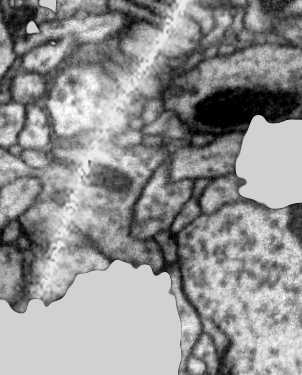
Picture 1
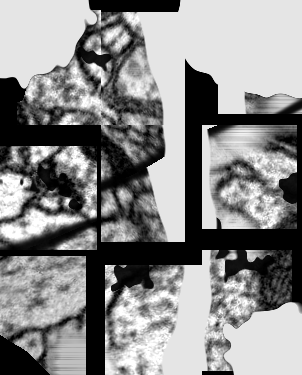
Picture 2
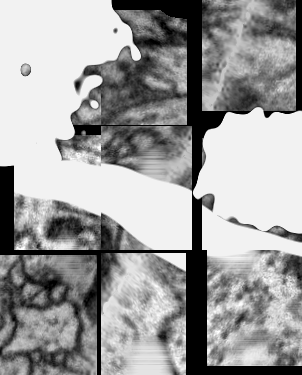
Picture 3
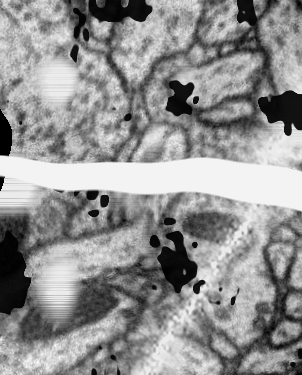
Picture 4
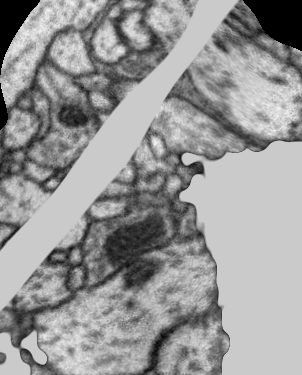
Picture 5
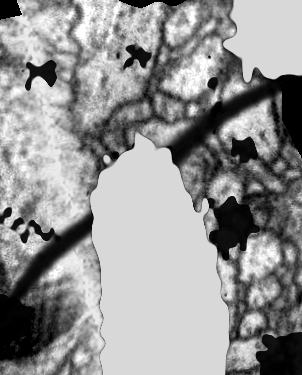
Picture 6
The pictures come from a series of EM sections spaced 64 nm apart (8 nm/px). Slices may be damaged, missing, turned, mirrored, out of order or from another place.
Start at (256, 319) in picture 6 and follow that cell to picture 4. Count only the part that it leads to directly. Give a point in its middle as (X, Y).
(285, 331)

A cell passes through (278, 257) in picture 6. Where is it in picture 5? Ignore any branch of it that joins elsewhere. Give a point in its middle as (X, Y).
(68, 52)

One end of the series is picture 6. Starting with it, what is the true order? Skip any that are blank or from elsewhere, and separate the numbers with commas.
6, 4, 1, 2, 3, 5

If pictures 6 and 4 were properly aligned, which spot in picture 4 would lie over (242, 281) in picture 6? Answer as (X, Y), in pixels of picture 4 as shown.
(288, 291)

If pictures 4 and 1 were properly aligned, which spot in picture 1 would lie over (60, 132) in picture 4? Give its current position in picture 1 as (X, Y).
(245, 255)

